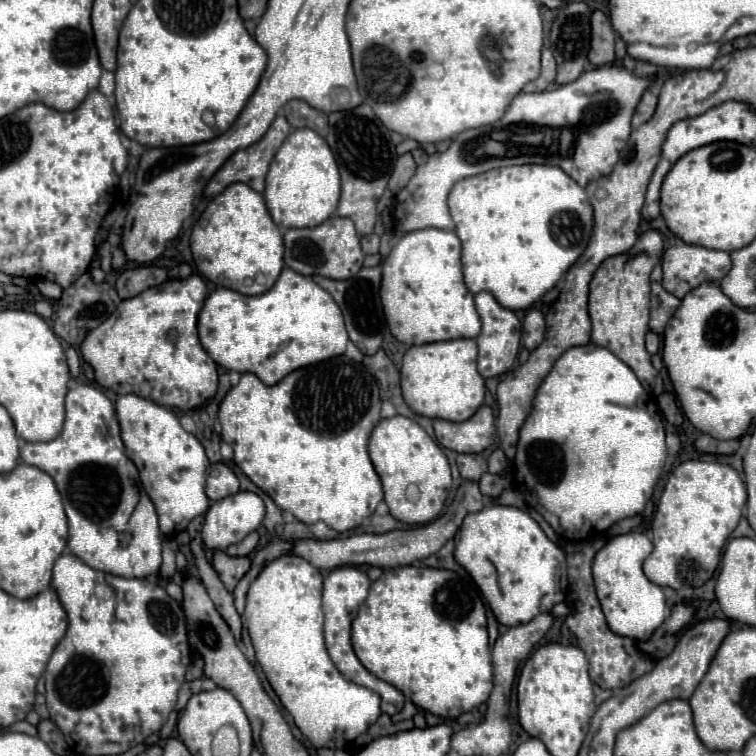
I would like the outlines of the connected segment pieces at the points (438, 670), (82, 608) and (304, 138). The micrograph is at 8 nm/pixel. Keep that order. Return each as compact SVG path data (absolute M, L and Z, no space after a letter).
M404 565L384 571L382 577L370 585L366 607L372 625L364 627L368 633L352 633L352 647L372 675L394 685L422 711L446 719L456 719L460 707L462 713L466 713L488 699L492 691L491 647L484 601L474 585L464 583L448 569Z
M67 545L54 565L52 585L58 593L62 607L66 609L68 631L54 649L44 673L48 701L46 705L50 711L50 719L60 727L62 733L66 733L66 743L78 755L126 753L130 747L142 743L152 733L158 733L158 729L164 725L176 705L178 689L184 683L192 653L186 637L182 605L164 591L157 576L158 574L144 579L114 577L113 589L106 583L106 573L92 569L78 557L70 555Z
M304 127L284 139L270 163L264 199L274 223L284 227L316 227L336 211L340 199L338 165L328 143L316 131Z

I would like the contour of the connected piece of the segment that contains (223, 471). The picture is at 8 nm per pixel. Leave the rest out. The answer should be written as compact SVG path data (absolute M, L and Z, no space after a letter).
M212 463L208 467L208 483L206 483L206 495L212 501L224 499L226 495L234 495L238 491L238 477L234 471L224 463Z

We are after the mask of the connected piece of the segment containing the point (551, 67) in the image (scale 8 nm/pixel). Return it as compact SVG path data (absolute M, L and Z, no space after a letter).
M544 49L542 51L542 73L540 77L536 79L536 87L538 91L544 91L556 77L556 61L554 61L554 55L550 49Z

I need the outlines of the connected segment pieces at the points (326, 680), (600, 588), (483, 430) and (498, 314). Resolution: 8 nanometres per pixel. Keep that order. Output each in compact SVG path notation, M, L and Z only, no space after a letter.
M288 553L274 559L274 563L268 563L248 589L246 611L242 617L256 651L256 661L260 663L268 683L272 689L276 689L282 705L294 717L296 727L310 739L314 747L344 749L372 723L376 723L380 717L380 695L362 685L346 681L328 657L324 637L326 615L322 605L322 573L306 559Z
M630 531L626 535L616 535L610 539L594 557L592 575L596 583L596 593L606 615L608 627L622 637L636 641L646 641L666 619L666 597L662 587L646 579L642 571L644 559L652 551L652 541L645 533Z
M482 405L468 421L462 423L436 419L434 433L446 449L456 453L480 453L494 443L494 413L488 405Z
M486 291L476 293L474 303L476 303L476 311L478 311L480 321L482 321L482 331L476 337L476 343L478 343L478 371L484 379L500 377L514 366L516 355L518 355L518 347L520 347L520 337L522 337L522 323L518 321L518 317L510 309L504 309Z

